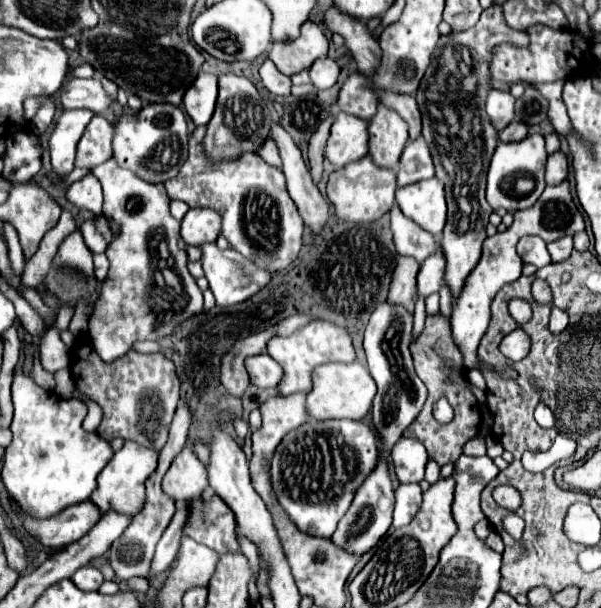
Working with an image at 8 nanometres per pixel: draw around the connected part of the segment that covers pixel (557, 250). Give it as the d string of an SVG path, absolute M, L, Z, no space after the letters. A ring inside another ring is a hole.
M565 237L565 239L549 243L549 253L551 253L553 261L565 261L565 259L569 259L571 251L573 251L573 239L571 237Z

